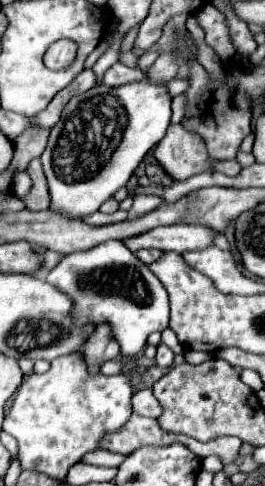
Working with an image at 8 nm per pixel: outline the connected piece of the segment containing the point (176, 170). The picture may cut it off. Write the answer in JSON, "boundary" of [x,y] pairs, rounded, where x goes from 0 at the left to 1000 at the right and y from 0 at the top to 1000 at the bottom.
{"boundary":[[[638,257],[630,278],[585,302],[585,327],[615,348],[668,372],[698,372],[766,352],[834,352],[864,360],[864,335],[894,331],[804,331],[781,319],[766,286],[751,278],[698,270],[683,257]]]}

